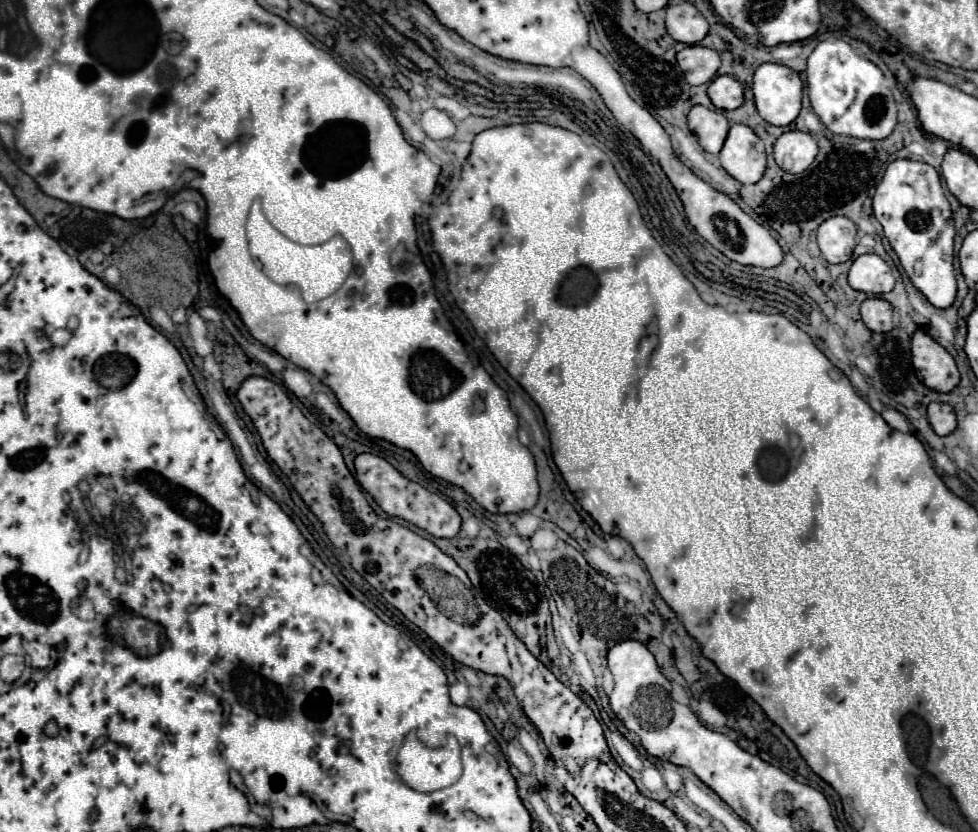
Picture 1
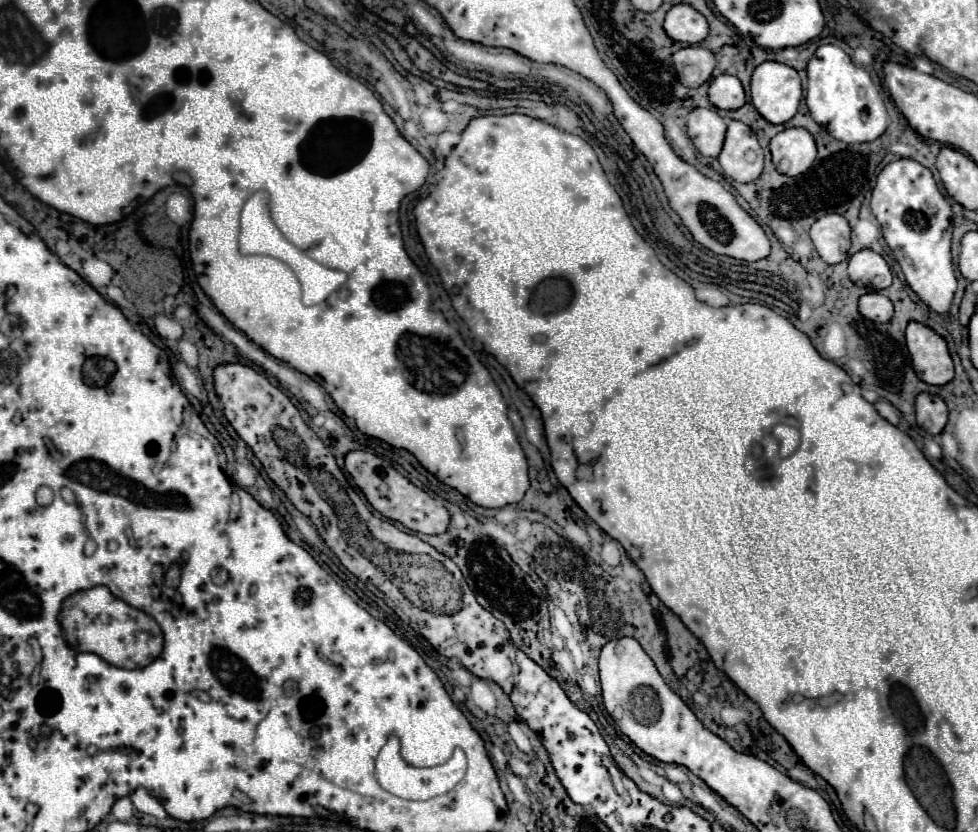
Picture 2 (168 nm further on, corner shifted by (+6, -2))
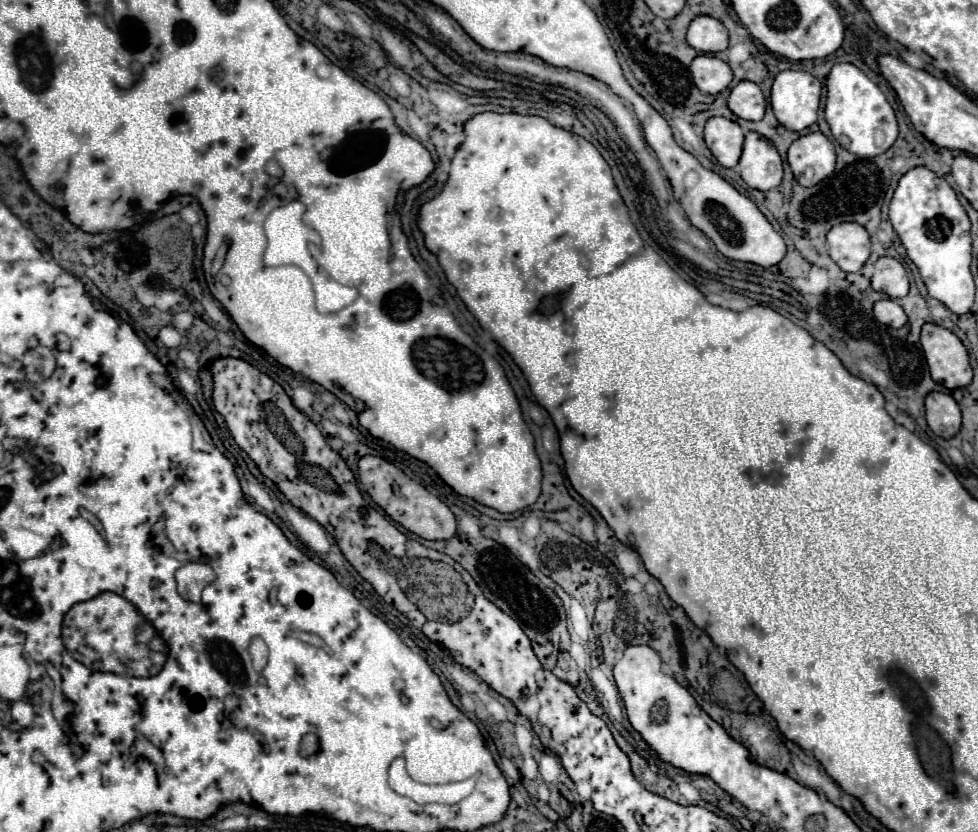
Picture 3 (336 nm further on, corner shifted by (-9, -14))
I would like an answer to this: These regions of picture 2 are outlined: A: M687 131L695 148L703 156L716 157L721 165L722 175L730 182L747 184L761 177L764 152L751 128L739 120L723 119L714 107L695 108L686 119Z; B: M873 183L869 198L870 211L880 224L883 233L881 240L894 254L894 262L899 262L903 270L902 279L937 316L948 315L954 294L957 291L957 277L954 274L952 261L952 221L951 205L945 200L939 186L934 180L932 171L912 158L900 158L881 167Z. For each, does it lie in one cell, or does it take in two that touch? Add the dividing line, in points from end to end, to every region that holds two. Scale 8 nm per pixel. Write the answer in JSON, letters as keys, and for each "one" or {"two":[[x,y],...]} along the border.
{"A":{"two":[[727,120],[725,122],[722,148],[716,156]]},"B":"one"}

